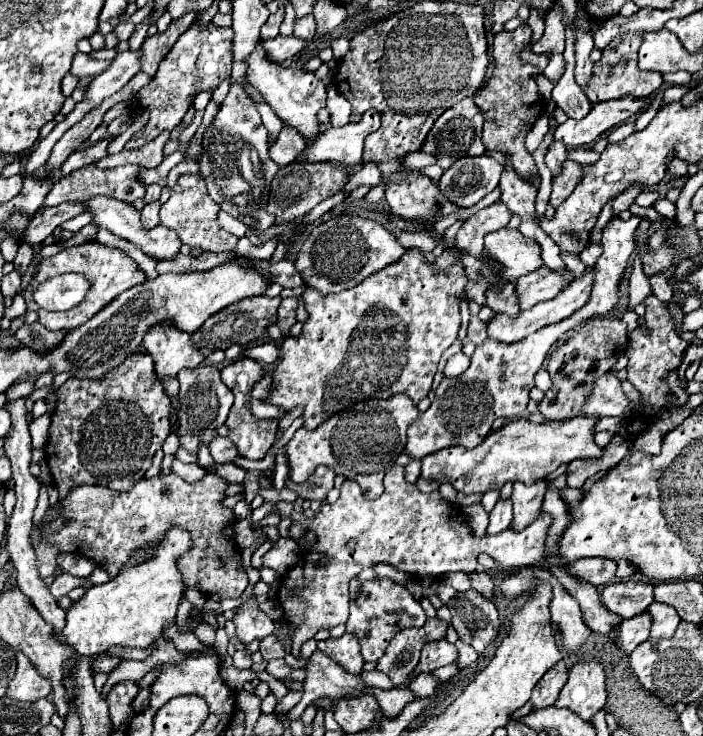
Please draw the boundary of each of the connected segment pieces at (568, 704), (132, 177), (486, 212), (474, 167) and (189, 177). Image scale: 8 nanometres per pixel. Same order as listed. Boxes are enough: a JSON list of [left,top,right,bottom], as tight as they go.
[[557,660,605,720],[35,164,145,214],[433,202,513,271],[437,156,503,208],[161,174,237,252]]

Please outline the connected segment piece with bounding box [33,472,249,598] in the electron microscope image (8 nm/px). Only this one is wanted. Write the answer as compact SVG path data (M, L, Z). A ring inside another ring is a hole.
M207 472L193 484L183 482L177 474L149 480L143 478L129 492L115 492L105 486L77 486L59 504L55 516L63 518L65 524L73 522L73 528L65 526L57 534L41 534L37 528L33 528L37 570L41 578L51 576L57 568L55 554L73 552L87 556L101 568L107 568L111 576L117 576L131 558L141 560L139 554L145 552L145 546L149 546L149 542L159 542L169 526L181 526L183 530L189 530L193 538L191 550L185 552L177 562L177 568L185 578L185 586L197 588L207 596L217 592L221 598L239 598L249 580L245 568L239 566L241 558L235 542L237 518L233 510L221 506L225 488L227 482L213 472Z

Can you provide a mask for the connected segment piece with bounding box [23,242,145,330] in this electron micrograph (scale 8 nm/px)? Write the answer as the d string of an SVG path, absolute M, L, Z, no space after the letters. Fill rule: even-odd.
M85 242L85 244L79 244L79 246L65 248L65 250L61 250L59 254L55 254L51 258L45 258L39 264L39 268L37 268L37 272L35 272L29 288L23 294L23 298L27 302L27 308L35 310L39 314L39 322L45 324L47 330L73 330L73 328L85 324L89 318L93 318L93 314L97 314L101 308L105 308L109 302L113 302L113 298L117 298L121 292L125 292L131 286L141 284L141 282L145 282L145 272L139 270L137 264L127 254L123 254L117 248L105 248L99 242ZM63 272L85 274L85 278L91 282L91 290L89 290L87 298L79 306L75 306L73 310L67 310L67 312L47 312L47 310L41 310L33 302L33 298L31 298L33 290L39 286L39 282L45 282L45 280L49 280L53 276L59 276Z

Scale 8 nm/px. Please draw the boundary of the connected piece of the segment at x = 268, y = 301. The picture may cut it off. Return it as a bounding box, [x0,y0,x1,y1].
[193,296,281,356]

